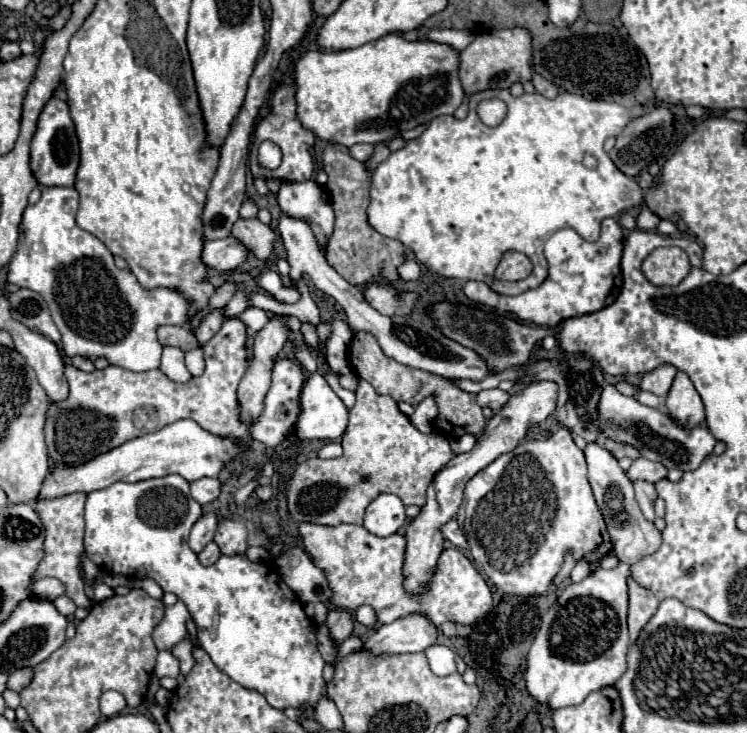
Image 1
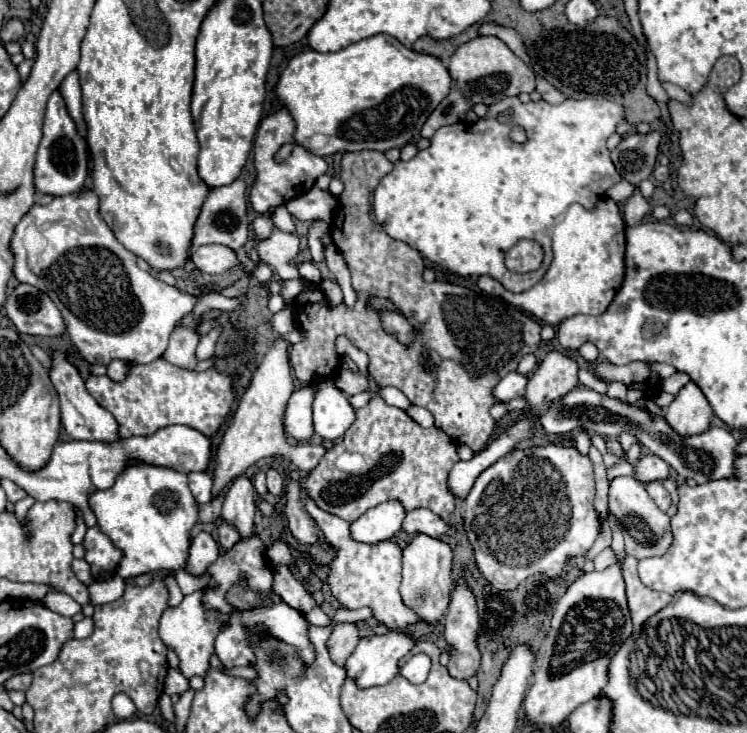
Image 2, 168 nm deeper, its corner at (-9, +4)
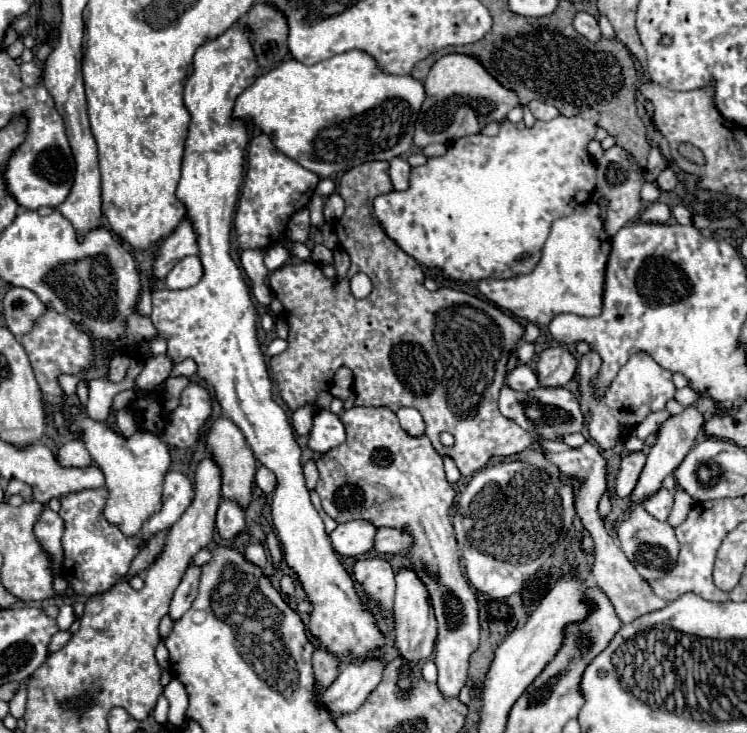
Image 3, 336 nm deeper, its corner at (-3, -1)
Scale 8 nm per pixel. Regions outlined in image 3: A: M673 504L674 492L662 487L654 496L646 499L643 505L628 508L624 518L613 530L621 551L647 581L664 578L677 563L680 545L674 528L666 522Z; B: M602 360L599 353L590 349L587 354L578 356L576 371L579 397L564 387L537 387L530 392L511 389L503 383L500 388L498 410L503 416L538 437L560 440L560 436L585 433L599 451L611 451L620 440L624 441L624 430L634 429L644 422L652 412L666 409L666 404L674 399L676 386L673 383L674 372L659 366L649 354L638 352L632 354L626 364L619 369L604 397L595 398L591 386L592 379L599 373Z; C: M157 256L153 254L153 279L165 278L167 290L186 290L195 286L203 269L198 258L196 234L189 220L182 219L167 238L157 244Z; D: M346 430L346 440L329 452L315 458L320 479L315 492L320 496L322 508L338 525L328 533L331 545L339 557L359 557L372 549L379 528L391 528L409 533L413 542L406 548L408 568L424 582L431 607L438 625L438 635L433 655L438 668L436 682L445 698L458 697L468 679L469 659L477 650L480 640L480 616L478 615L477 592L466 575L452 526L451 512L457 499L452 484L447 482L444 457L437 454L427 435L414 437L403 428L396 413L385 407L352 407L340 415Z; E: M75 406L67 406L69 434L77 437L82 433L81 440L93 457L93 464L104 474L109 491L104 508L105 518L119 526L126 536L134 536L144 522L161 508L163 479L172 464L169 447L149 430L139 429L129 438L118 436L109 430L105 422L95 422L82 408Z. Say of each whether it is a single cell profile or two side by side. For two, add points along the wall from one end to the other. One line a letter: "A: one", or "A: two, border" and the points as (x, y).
A: two, border (642, 505), (655, 518), (665, 521)
B: two, border (578, 397), (580, 412), (585, 420), (585, 432)
C: two, border (197, 255), (183, 257), (165, 277)
D: two, border (338, 523), (351, 519), (363, 519), (369, 521), (377, 529)
E: one

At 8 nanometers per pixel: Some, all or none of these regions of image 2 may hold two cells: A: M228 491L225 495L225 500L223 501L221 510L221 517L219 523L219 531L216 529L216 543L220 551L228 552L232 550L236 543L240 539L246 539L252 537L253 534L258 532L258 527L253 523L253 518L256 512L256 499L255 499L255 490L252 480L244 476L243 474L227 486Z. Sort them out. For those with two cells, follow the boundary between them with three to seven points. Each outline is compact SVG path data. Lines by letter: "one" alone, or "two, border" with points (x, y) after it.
A: two, border (219, 521), (225, 521), (230, 524), (242, 537)

